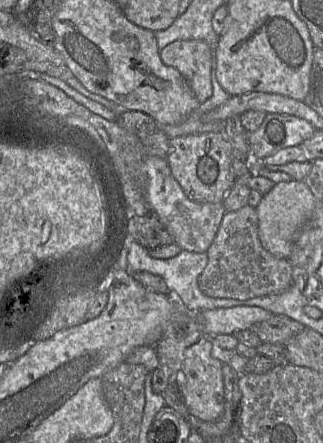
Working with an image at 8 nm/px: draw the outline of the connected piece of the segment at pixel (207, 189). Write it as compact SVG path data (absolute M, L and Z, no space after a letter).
M206 132L170 138L167 162L172 175L179 182L186 196L195 202L223 202L236 182L246 184L251 190L260 192L262 196L275 185L271 180L258 175L235 178L232 172L232 148L222 132Z

